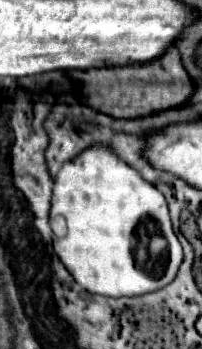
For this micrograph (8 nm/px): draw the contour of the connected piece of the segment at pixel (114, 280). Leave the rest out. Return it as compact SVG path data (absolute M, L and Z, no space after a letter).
M88 146L80 156L62 166L52 182L50 212L56 212L66 220L66 234L52 240L54 252L74 280L88 292L110 298L142 296L168 286L176 278L182 264L182 246L172 232L164 194L126 162L120 162L112 146Z

